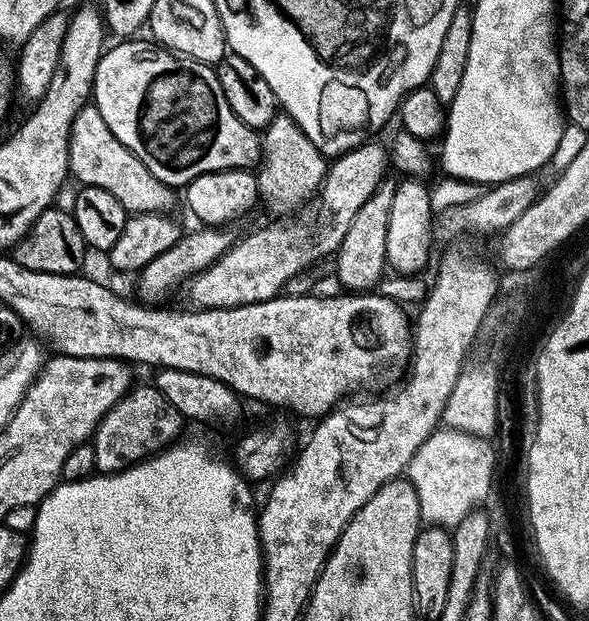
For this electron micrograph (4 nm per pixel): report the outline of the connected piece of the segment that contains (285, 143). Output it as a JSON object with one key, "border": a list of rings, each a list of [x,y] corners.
{"border":[[[277,113],[269,122],[260,136],[260,163],[256,172],[258,197],[262,202],[266,202],[273,215],[284,216],[286,212],[294,209],[302,202],[306,201],[312,194],[313,196],[321,189],[321,185],[326,177],[328,160],[317,146],[304,134],[293,119],[287,114]]]}

